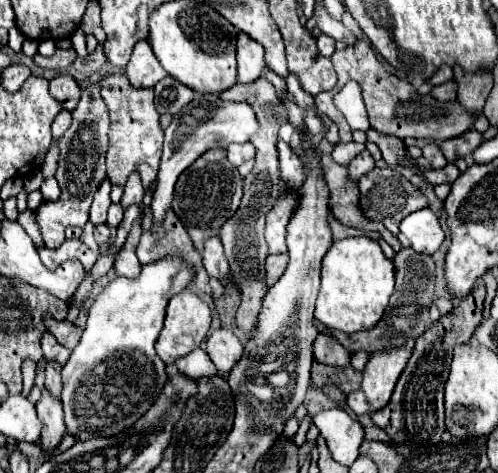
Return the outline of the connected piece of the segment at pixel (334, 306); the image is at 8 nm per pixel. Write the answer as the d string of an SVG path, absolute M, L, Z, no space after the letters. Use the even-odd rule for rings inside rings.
M360 236L338 240L322 260L322 286L316 298L314 318L332 330L346 334L372 328L384 314L394 290L394 264L384 256L378 242Z

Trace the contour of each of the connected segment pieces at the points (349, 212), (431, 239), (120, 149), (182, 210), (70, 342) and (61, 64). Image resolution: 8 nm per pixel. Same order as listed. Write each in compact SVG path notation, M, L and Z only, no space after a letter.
M322 156L322 168L324 168L324 180L330 190L330 208L332 208L334 216L344 226L360 228L366 232L370 232L370 230L380 232L380 236L394 248L394 252L398 252L402 248L398 238L394 234L390 234L380 222L370 222L360 214L360 210L358 210L359 187L357 182L348 180L348 174L346 174L348 166L332 162L330 156Z
M430 208L408 214L400 224L400 232L420 254L434 254L444 242L444 230L440 228L438 218Z
M112 74L102 78L102 98L110 110L110 146L106 156L108 180L112 186L124 186L128 174L140 174L144 192L150 190L156 180L158 162L162 154L164 130L160 126L160 114L154 108L154 90L152 88L134 88L128 82L126 74Z
M222 148L204 152L184 174L180 174L174 190L174 214L182 220L184 226L194 228L210 228L218 232L222 224L232 218L232 214L238 210L242 198L242 176L238 168L228 162L226 152Z
M46 316L44 318L47 331L53 334L58 342L66 348L74 348L78 344L78 338L82 334L82 328L76 328L72 322L58 322L53 318Z
M56 48L56 52L50 58L42 58L40 54L34 56L36 64L44 66L44 68L56 68L56 70L66 70L69 66L73 64L77 57L77 54L73 48L61 49Z

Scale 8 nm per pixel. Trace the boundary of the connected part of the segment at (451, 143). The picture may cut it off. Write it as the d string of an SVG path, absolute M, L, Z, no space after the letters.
M470 128L470 130L466 130L464 134L460 134L456 138L450 138L450 140L440 142L438 148L442 150L442 154L444 154L444 158L448 162L454 162L458 158L464 158L464 156L472 154L478 148L480 142L482 142L482 134L476 132L474 128Z

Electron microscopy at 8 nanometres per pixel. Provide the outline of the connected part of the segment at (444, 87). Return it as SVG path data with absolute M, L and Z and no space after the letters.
M446 82L440 86L434 86L430 92L438 102L452 102L456 100L456 82Z

